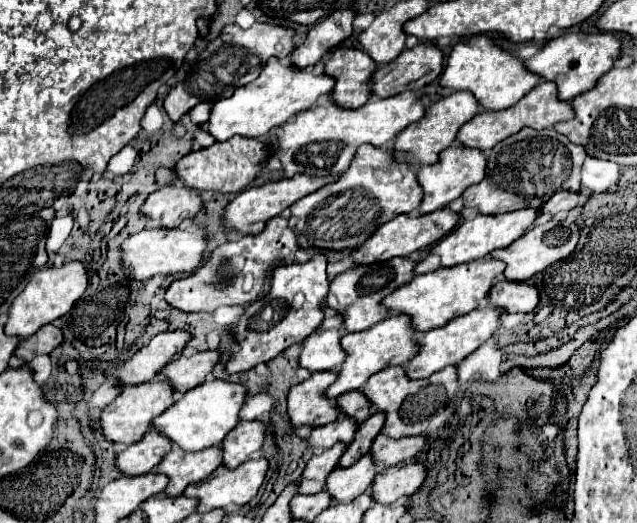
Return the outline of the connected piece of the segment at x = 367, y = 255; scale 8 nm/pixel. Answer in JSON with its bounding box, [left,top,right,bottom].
[353,206,461,264]

